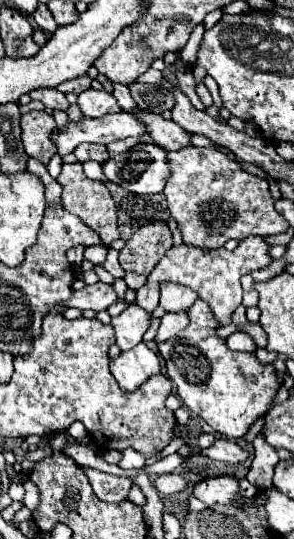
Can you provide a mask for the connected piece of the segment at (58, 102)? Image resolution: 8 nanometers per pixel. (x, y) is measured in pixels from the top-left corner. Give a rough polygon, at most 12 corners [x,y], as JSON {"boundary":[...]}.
{"boundary":[[55,89],[31,91],[31,99],[49,109],[69,107],[65,95]]}

